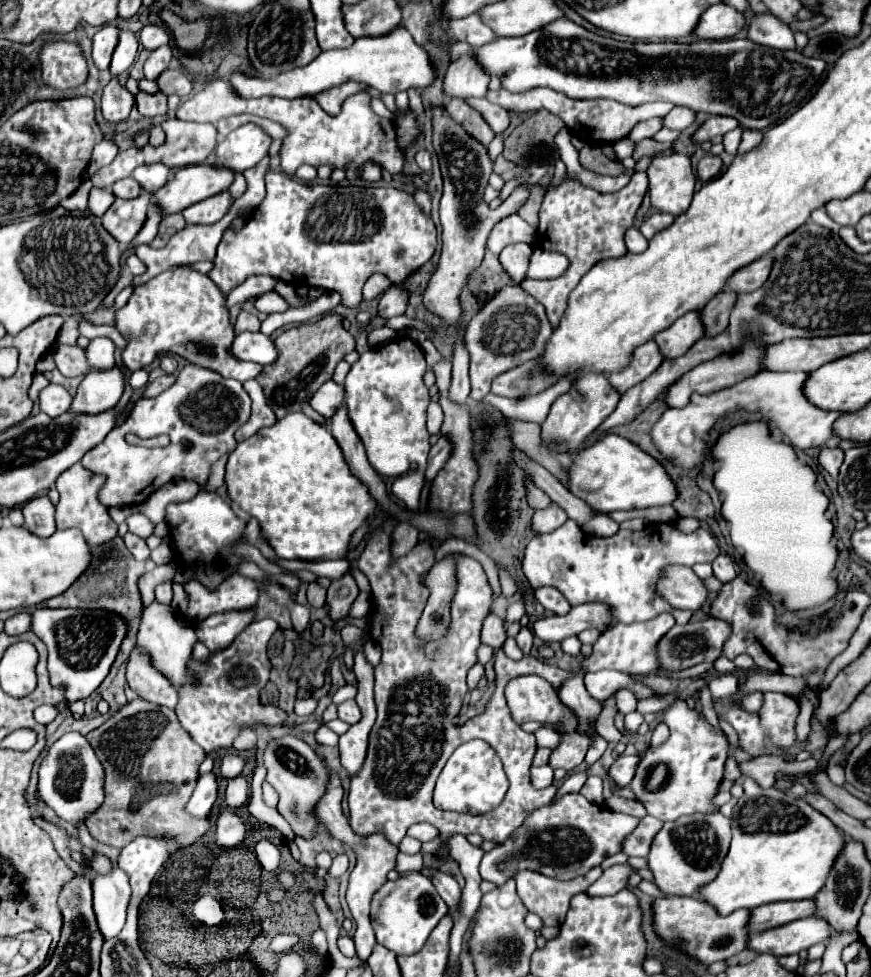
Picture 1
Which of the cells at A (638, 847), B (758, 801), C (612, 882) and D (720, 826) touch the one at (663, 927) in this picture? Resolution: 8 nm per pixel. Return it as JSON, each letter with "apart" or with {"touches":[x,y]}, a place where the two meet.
{"A":"apart","B":{"touches":[718,910]},"C":"apart","D":{"touches":[683,895]}}

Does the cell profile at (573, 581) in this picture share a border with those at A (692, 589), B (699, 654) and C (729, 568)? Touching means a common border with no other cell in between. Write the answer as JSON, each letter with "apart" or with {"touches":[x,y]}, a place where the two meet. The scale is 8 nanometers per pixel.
{"A":{"touches":[664,598]},"B":{"touches":[684,624]},"C":{"touches":[716,556]}}

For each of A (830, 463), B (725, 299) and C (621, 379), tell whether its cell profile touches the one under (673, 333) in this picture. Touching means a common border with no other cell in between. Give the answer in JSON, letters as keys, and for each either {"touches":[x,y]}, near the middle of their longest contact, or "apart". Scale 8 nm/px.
{"A":"apart","B":{"touches":[700,323]},"C":{"touches":[659,349]}}

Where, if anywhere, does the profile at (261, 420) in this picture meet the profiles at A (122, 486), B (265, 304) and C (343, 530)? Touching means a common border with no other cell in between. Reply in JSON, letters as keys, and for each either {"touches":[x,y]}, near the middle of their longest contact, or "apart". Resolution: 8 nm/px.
{"A":{"touches":[250,412]},"B":"apart","C":{"touches":[257,431]}}

